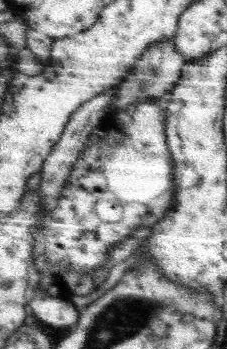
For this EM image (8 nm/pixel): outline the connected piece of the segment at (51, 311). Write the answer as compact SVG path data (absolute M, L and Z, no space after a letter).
M38 285L36 294L32 299L32 308L37 316L37 322L43 327L55 330L67 330L77 327L82 317L79 308L70 300L61 296L53 297Z

